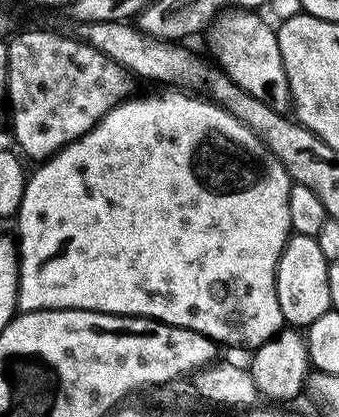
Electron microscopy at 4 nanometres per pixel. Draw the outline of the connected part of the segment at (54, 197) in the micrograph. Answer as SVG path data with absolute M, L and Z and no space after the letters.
M161 90L152 96L139 96L136 100L120 101L84 136L59 149L54 156L46 157L43 164L27 177L25 194L17 213L19 236L19 312L40 312L46 308L80 308L94 312L108 312L114 316L148 316L173 326L205 334L220 346L226 344L251 344L258 346L282 332L285 321L281 305L277 302L277 262L293 234L289 218L289 194L293 183L273 153L264 150L259 160L251 160L243 148L219 140L207 132L207 112L203 112L203 98L183 90Z

